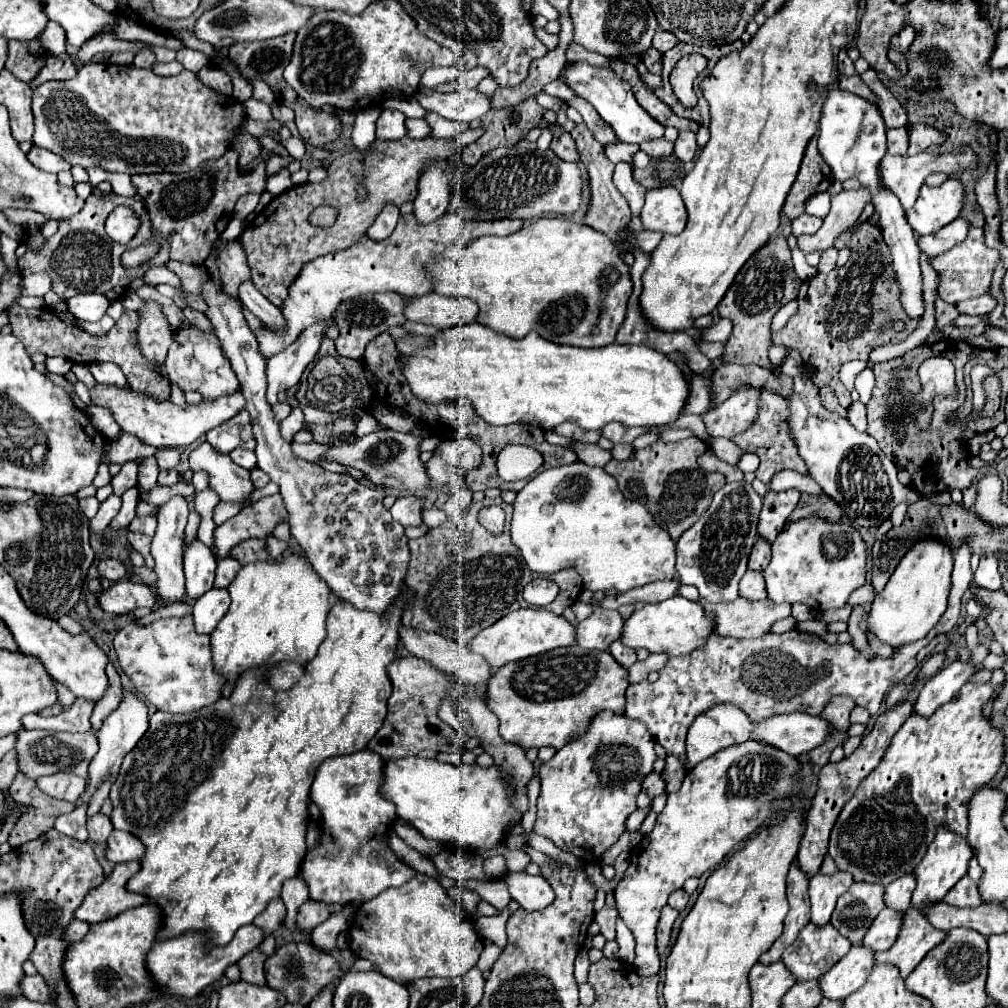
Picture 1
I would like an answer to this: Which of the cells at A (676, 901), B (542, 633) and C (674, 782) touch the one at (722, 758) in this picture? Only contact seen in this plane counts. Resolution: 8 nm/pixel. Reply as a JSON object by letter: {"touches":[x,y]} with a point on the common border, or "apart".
{"A":{"touches":[671,893]},"B":"apart","C":{"touches":[680,785]}}

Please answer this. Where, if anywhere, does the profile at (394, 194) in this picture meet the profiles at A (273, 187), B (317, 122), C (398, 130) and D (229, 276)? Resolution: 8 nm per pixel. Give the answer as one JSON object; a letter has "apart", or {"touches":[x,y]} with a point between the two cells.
{"A":{"touches":[283,192]},"B":"apart","C":{"touches":[391,140]},"D":{"touches":[246,258]}}

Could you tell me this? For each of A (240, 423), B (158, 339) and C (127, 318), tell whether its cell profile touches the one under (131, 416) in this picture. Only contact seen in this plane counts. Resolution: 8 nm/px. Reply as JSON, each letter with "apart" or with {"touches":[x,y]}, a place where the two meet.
{"A":{"touches":[224,421]},"B":"apart","C":{"touches":[148,393]}}

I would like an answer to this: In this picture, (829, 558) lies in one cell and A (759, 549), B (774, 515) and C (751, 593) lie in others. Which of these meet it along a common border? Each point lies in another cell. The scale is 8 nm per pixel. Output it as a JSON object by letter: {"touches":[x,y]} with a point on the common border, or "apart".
{"A":{"touches":[770,559]},"B":{"touches":[778,535]},"C":{"touches":[764,584]}}

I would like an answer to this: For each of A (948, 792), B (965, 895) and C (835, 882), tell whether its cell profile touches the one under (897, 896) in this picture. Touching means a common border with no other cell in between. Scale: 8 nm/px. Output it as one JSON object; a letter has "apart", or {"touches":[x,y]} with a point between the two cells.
{"A":{"touches":[898,878]},"B":"apart","C":"apart"}

